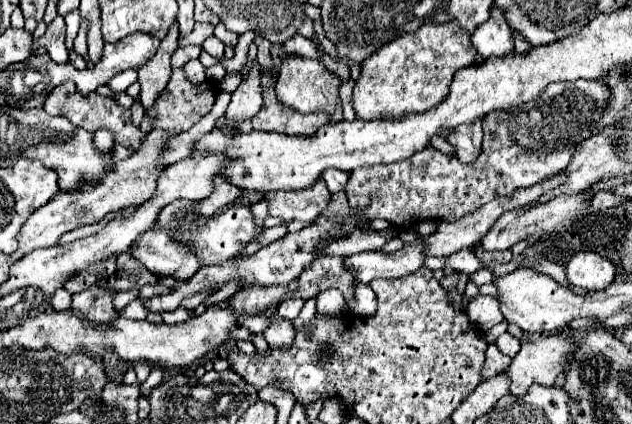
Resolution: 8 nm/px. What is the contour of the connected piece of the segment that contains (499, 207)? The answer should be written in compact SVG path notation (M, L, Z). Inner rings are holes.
M566 173L552 175L552 177L544 179L542 183L536 183L536 185L532 185L532 187L528 187L528 189L516 189L516 193L512 193L512 195L508 195L508 197L498 197L498 199L494 199L494 201L486 203L484 207L476 209L474 213L468 213L468 215L462 217L460 221L454 221L454 223L438 223L436 233L422 239L422 241L426 243L428 255L434 255L434 257L448 257L448 255L452 255L452 253L456 253L456 251L460 251L460 249L464 249L464 247L472 247L476 241L480 241L480 239L484 237L484 233L488 233L488 229L492 229L492 225L496 223L496 219L502 217L506 211L510 211L510 209L514 209L514 207L518 207L518 205L534 203L540 195L548 193L548 189L560 187L560 185L566 181L566 177L568 177Z

